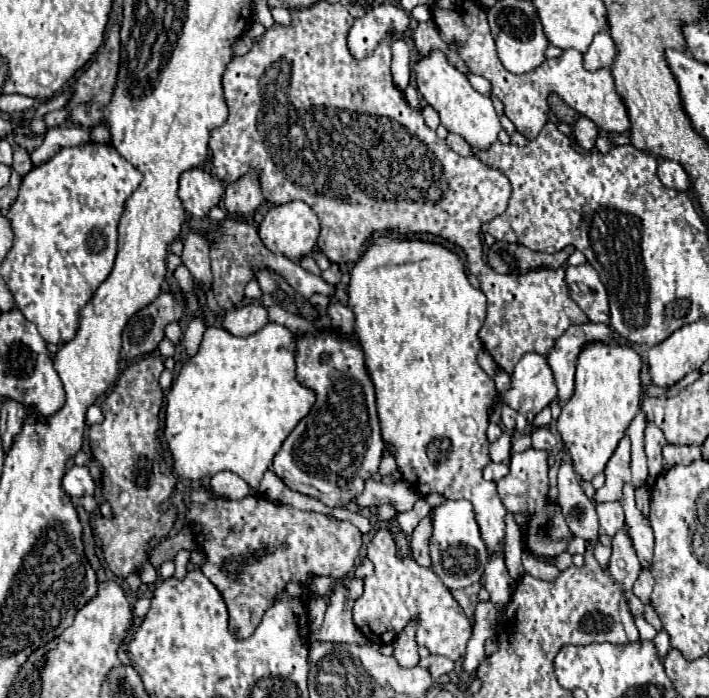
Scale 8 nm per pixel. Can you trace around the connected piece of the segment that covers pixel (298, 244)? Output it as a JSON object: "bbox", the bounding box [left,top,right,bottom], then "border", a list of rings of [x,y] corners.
{"bbox":[259,201,319,261],"border":[[[291,201],[285,205],[271,207],[267,211],[265,219],[259,225],[259,237],[269,251],[273,251],[273,253],[279,251],[287,259],[299,261],[301,257],[313,253],[313,247],[315,247],[317,237],[319,237],[319,221],[309,205],[305,205],[303,201]]]}

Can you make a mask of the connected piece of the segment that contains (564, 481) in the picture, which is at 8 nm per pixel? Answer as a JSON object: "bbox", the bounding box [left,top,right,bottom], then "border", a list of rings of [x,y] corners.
{"bbox":[559,459,599,543],"border":[[[563,459],[559,467],[559,505],[567,519],[573,535],[585,539],[587,543],[597,543],[599,539],[599,519],[593,501],[583,493],[579,485],[579,475],[573,471],[571,459]]]}

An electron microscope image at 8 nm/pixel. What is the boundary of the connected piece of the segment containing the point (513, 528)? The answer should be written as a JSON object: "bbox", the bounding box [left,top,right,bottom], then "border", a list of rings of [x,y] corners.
{"bbox":[505,513,523,579],"border":[[[513,513],[507,515],[507,535],[505,535],[505,565],[509,569],[509,575],[513,579],[519,579],[523,575],[523,565],[521,565],[521,529],[513,519]]]}

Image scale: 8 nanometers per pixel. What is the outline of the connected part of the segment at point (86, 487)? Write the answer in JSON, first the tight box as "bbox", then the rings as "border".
{"bbox":[63,465,95,497],"border":[[[73,465],[65,477],[63,477],[63,489],[71,497],[83,497],[83,495],[93,495],[95,493],[95,481],[89,475],[87,467]]]}

